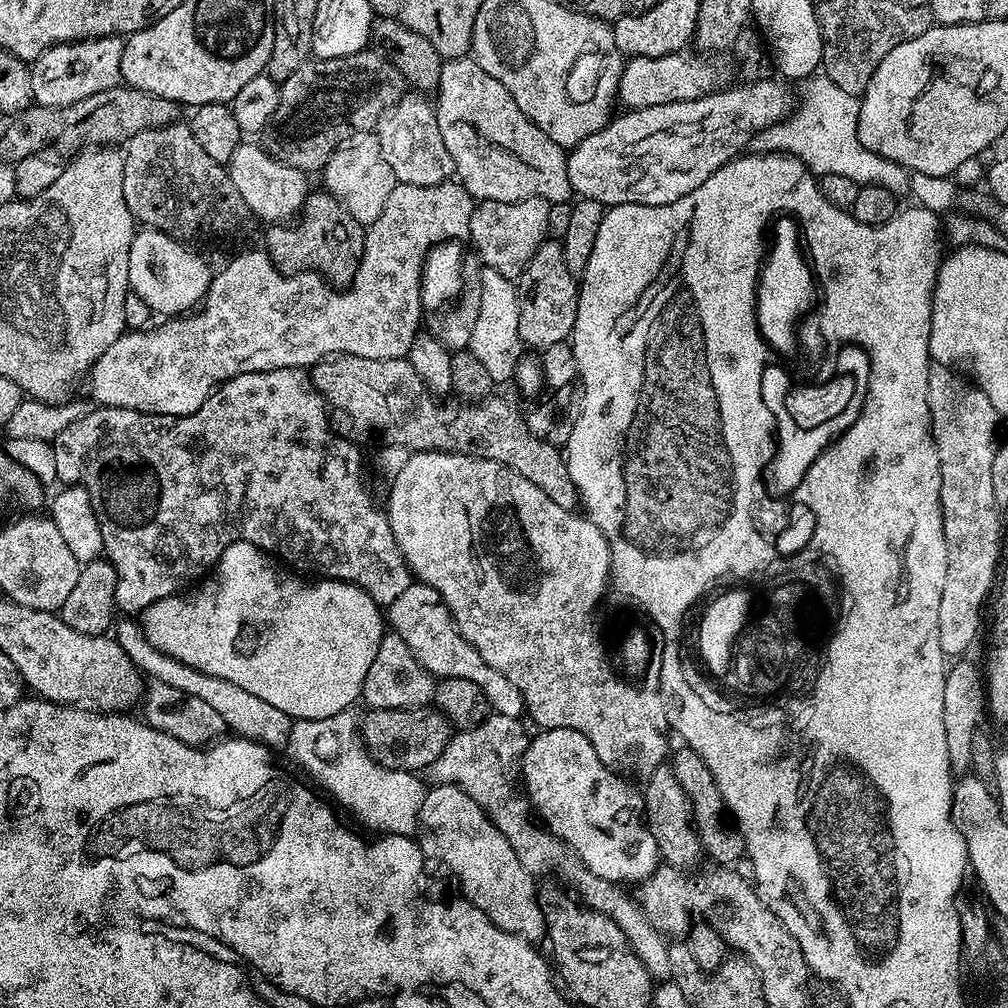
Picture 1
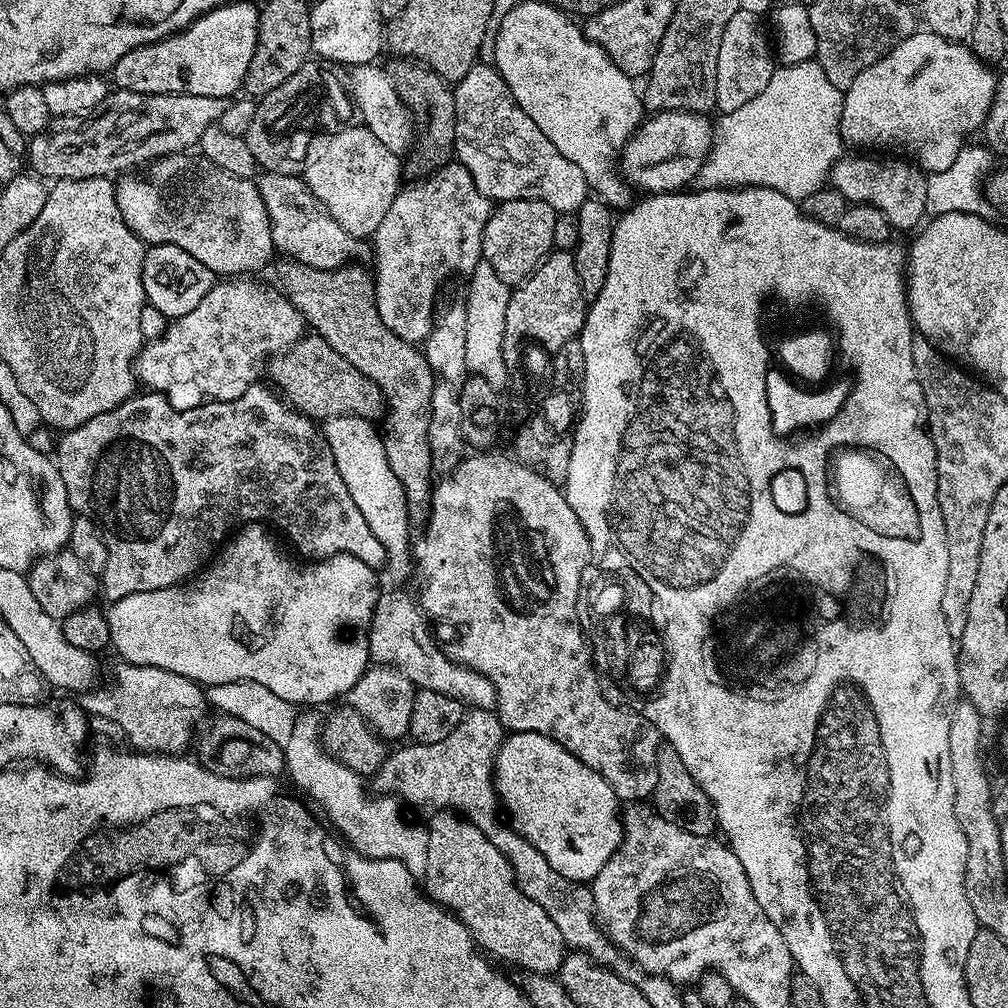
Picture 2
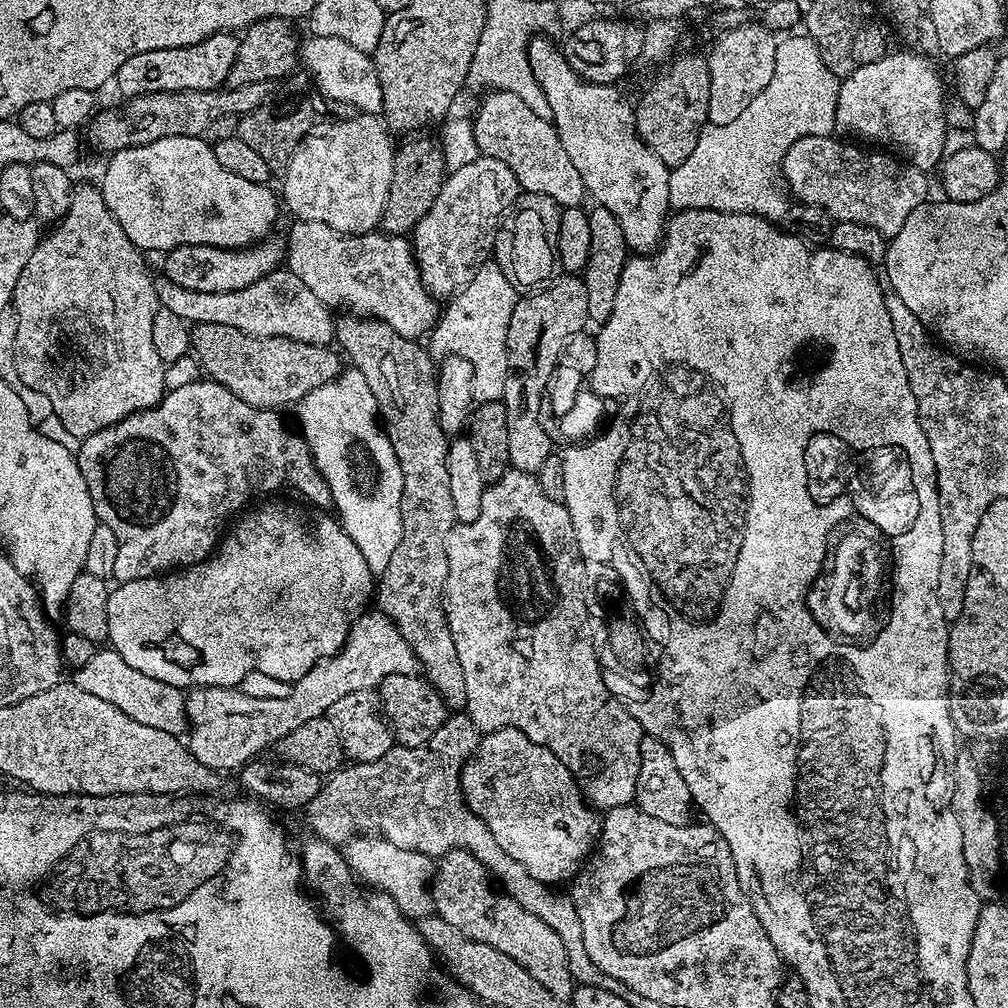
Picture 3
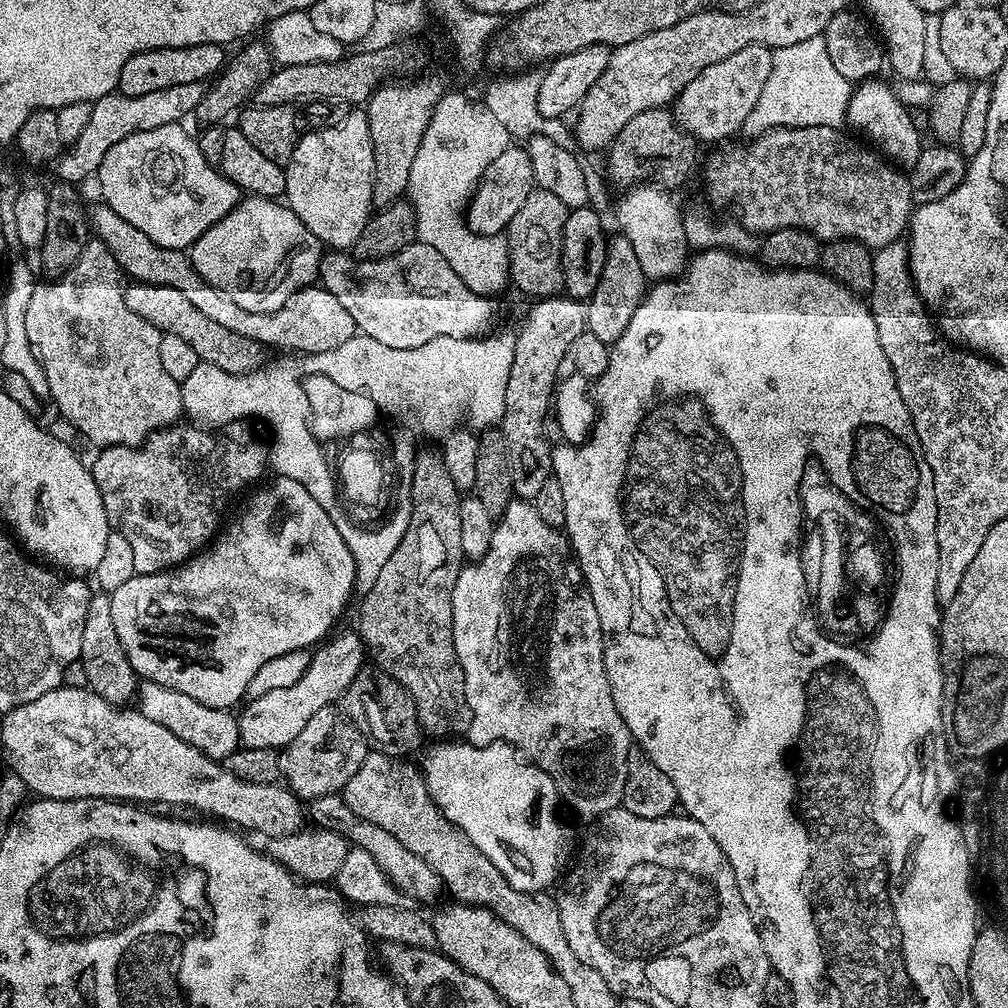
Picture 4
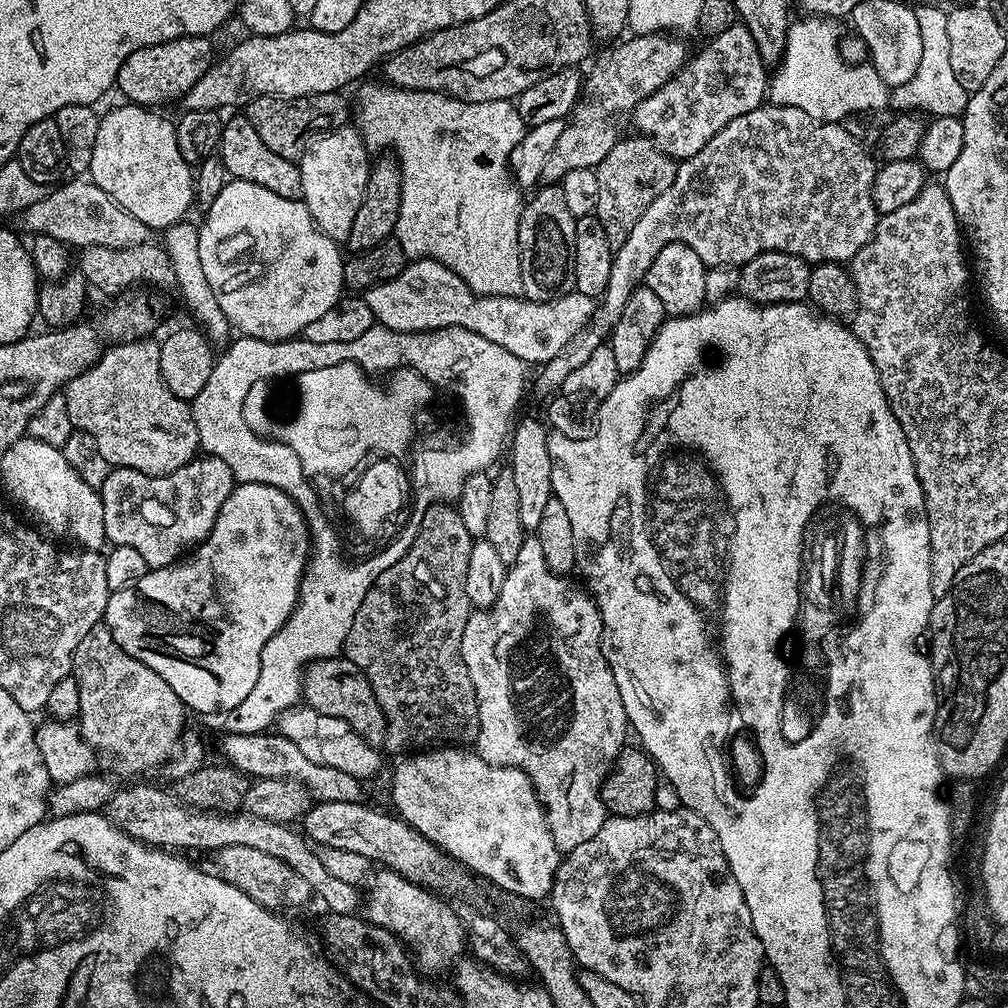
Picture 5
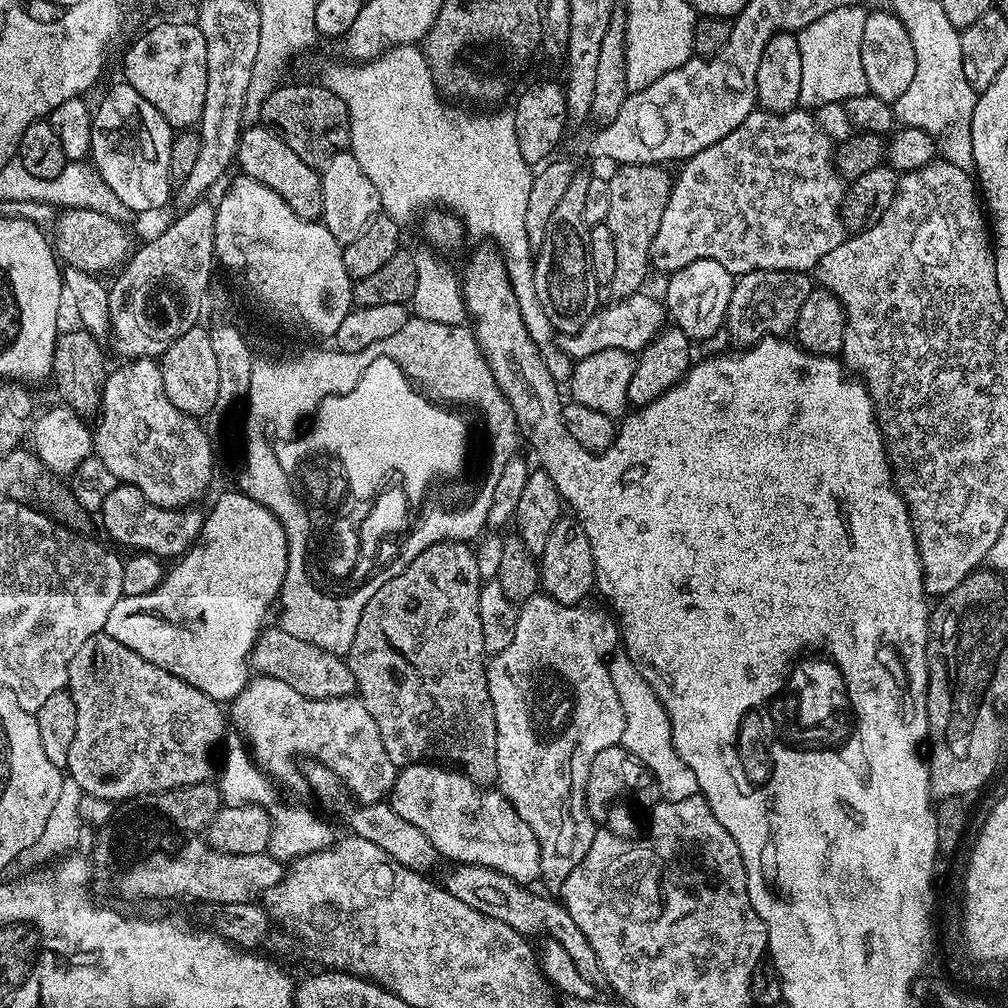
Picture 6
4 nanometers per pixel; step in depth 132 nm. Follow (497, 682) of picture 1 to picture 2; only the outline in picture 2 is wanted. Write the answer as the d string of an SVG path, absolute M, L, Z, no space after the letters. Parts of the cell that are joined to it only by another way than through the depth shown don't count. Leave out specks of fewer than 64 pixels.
M404 590L388 591L392 592L381 591L380 597L377 598L372 625L368 627L368 654L371 663L405 672L417 689L425 688L438 694L446 694L446 698L454 698L469 709L493 711L496 706L494 684L474 669L453 660L445 649L443 652L436 645L436 640L430 633L420 633L426 616L413 597L411 600L406 593L400 592Z

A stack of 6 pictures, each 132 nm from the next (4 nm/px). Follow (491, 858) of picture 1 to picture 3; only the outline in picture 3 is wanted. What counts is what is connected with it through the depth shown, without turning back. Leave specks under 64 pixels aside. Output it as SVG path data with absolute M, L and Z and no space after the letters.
M456 848L439 857L436 874L432 877L432 897L436 903L435 915L446 918L446 922L462 930L466 938L474 938L494 946L494 950L502 950L502 954L514 958L518 966L538 978L546 990L553 992L560 1000L571 1001L574 981L562 938L558 938L558 934L542 922L542 918L534 918L530 910L522 910L514 898L497 887L472 854L463 848Z

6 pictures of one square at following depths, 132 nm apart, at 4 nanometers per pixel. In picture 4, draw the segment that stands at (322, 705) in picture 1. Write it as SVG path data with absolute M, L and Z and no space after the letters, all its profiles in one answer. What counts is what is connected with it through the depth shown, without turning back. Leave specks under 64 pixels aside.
M276 476L273 481L273 484L258 489L245 502L240 516L234 517L229 522L228 529L226 524L223 531L192 559L185 560L184 563L177 564L175 568L166 572L155 572L145 576L138 574L130 578L130 582L118 586L118 590L110 593L112 597L110 614L114 618L114 630L118 630L118 642L122 642L122 650L126 650L126 658L137 677L153 680L156 684L166 686L170 690L179 690L181 694L190 694L190 698L194 698L194 702L202 702L202 706L228 710L233 707L231 704L239 705L248 696L250 678L254 678L254 674L258 674L258 670L262 670L266 662L287 652L311 649L319 645L333 631L331 628L335 626L336 619L343 614L348 599L354 596L356 567L350 548L346 546L346 542L342 542L342 534L338 534L338 526L330 522L326 510L318 506L317 500L308 493L306 486L302 486L302 482L294 482L294 478L285 476Z

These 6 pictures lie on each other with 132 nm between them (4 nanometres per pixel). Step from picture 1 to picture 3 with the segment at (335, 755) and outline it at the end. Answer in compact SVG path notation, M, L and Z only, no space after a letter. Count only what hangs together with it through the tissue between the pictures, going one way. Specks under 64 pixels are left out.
M353 836L343 845L342 855L348 869L361 884L375 888L377 892L384 892L409 920L415 922L435 913L432 877L436 874L437 861L433 857L402 850L394 846L394 842L386 842L380 836Z

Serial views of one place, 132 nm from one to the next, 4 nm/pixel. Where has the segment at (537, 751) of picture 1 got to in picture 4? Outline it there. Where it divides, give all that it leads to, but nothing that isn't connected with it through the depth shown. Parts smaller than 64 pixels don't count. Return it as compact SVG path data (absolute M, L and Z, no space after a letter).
M460 742L433 743L436 745L424 756L422 771L430 798L445 818L458 826L458 830L462 830L462 834L466 834L466 838L470 838L470 842L474 842L474 846L498 866L502 878L506 878L514 890L542 892L551 889L551 884L555 885L561 875L560 864L569 863L568 851L572 848L568 832L560 821L562 796L554 778L527 756L520 755L510 744L456 743Z

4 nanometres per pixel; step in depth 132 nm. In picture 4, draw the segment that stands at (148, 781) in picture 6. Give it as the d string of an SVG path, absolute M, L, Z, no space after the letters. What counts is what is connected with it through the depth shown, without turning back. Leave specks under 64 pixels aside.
M93 595L90 606L88 607L88 617L84 623L84 629L82 630L82 650L80 651L78 663L86 670L86 678L88 679L87 687L97 692L106 702L120 706L128 702L124 700L130 699L131 696L133 699L133 697L137 695L138 677L126 658L126 650L122 650L122 642L118 642L118 630L114 630L114 618L110 614L111 601L111 595Z

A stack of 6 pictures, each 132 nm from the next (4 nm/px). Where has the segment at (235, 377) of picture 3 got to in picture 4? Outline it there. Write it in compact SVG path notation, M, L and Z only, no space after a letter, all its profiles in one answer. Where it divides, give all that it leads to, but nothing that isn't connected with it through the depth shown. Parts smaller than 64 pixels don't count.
M132 282L125 287L124 297L134 314L146 318L146 322L150 322L150 326L154 326L162 334L174 334L174 338L183 338L203 363L217 364L222 370L239 376L245 376L261 367L261 344L250 338L242 338L242 334L234 334L234 330L224 328L219 322L213 322L178 290L170 286Z

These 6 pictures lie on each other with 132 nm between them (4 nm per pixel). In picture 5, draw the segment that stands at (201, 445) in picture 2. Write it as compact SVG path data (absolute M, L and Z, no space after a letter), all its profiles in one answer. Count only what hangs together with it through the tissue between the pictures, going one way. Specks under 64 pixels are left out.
M207 454L197 455L178 470L165 476L147 476L133 468L113 467L109 476L98 489L102 498L102 514L106 522L105 537L113 545L134 546L142 558L146 558L149 569L161 568L181 559L189 550L203 544L210 534L220 513L222 502L230 498L234 487L233 465L227 460Z

